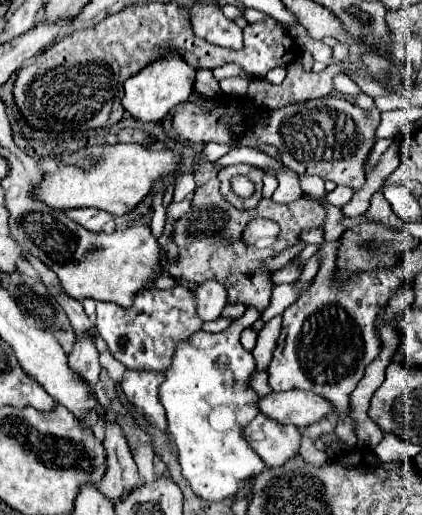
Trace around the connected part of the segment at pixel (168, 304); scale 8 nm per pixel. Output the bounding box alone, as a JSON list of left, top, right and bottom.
[95,284,203,372]

